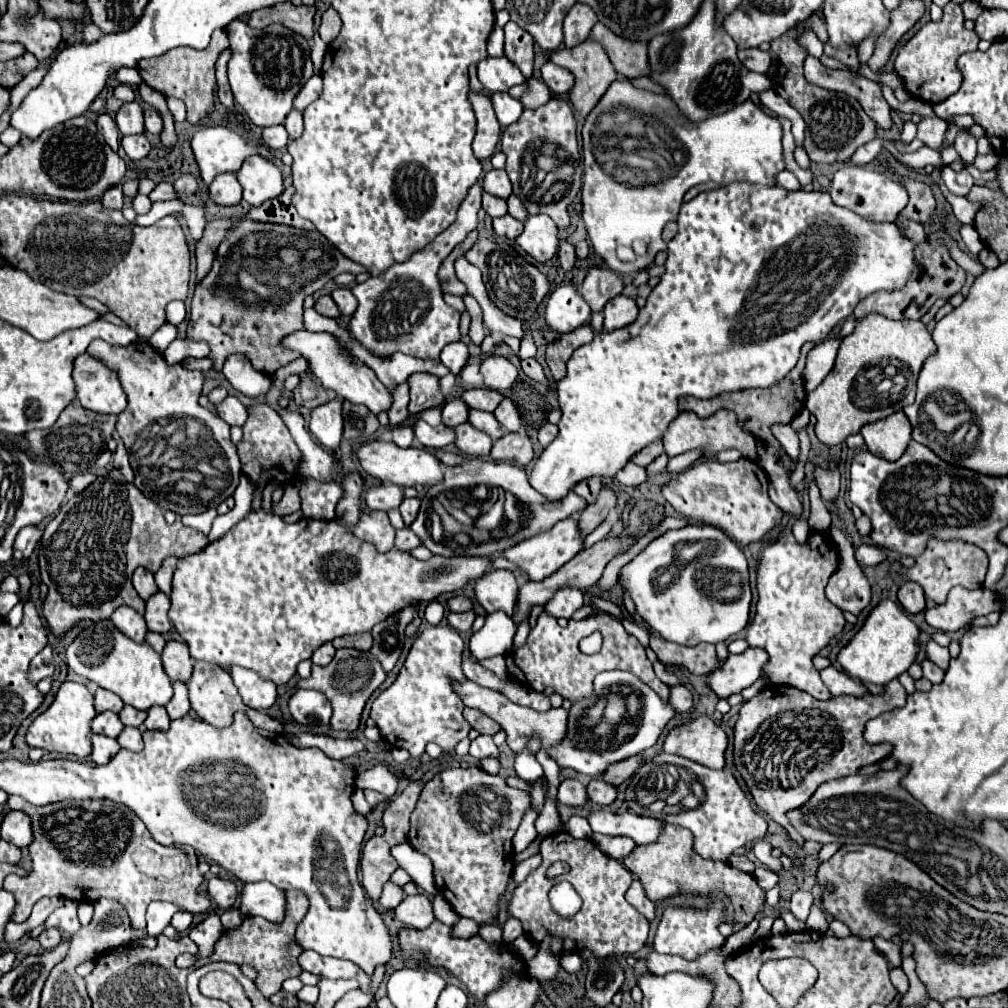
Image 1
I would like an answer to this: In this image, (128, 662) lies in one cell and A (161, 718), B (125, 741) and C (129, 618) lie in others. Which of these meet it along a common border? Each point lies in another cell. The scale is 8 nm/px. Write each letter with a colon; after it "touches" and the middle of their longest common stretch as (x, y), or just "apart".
A: touches (155, 706)
B: apart
C: touches (123, 633)

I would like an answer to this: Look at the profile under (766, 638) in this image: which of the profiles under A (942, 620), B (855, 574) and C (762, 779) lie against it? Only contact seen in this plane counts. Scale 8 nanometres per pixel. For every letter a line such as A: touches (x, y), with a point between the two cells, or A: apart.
A: apart
B: touches (831, 574)
C: touches (801, 690)

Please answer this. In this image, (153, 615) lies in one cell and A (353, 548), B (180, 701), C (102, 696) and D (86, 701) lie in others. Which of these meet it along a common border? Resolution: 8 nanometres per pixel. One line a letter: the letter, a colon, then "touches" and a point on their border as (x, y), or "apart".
A: touches (168, 612)
B: apart
C: apart
D: apart

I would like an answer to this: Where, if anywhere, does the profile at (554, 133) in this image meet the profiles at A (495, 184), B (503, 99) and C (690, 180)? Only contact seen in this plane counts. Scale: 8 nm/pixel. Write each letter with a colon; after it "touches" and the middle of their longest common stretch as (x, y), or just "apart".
A: touches (509, 180)
B: touches (514, 122)
C: touches (582, 173)

